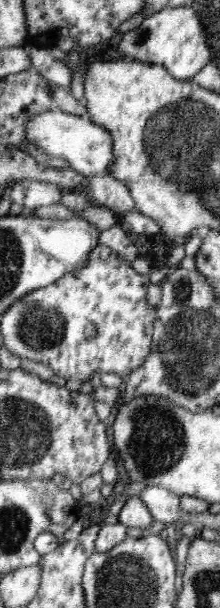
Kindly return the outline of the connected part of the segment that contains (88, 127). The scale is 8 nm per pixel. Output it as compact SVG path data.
M59 110L32 114L26 124L26 139L46 155L70 162L72 169L79 175L86 178L110 176L110 166L114 164L112 135L100 125L92 123L86 114L76 116Z

